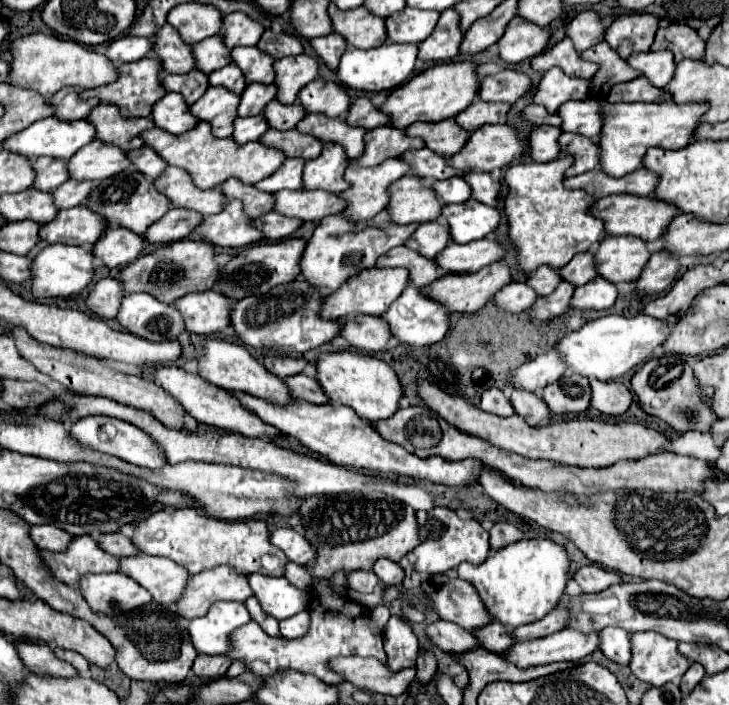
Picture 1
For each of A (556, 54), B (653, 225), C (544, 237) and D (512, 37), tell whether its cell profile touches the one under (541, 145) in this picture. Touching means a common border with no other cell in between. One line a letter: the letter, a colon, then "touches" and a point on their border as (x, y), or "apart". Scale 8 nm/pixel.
A: apart
B: apart
C: touches (547, 161)
D: apart

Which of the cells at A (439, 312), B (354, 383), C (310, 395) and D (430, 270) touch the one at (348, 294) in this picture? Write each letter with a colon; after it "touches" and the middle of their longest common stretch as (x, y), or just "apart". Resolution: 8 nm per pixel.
A: touches (394, 300)
B: apart
C: apart
D: touches (397, 266)

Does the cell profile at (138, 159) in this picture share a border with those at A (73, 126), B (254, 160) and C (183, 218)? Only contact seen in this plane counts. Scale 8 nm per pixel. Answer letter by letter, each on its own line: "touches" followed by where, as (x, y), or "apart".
A: apart
B: touches (158, 153)
C: apart

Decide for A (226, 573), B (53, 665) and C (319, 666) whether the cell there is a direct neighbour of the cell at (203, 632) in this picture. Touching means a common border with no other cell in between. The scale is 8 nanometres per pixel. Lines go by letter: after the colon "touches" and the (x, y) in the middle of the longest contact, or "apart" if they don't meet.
A: touches (212, 606)
B: apart
C: touches (232, 634)

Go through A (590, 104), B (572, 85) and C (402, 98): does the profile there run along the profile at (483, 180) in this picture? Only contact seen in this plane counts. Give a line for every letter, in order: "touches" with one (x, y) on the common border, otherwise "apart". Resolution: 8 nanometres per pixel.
A: apart
B: apart
C: apart

